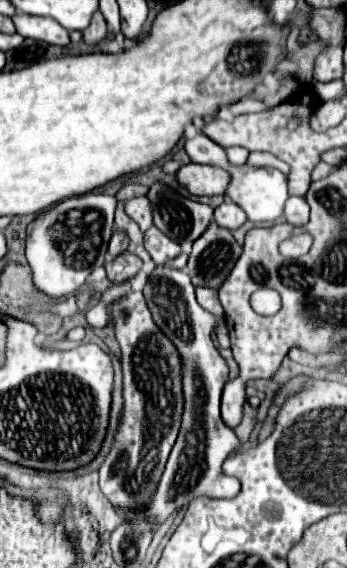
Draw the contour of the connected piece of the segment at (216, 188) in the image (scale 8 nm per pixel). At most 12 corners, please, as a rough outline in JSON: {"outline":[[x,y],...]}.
{"outline":[[210,164],[176,172],[196,196],[224,194],[232,176]]}

